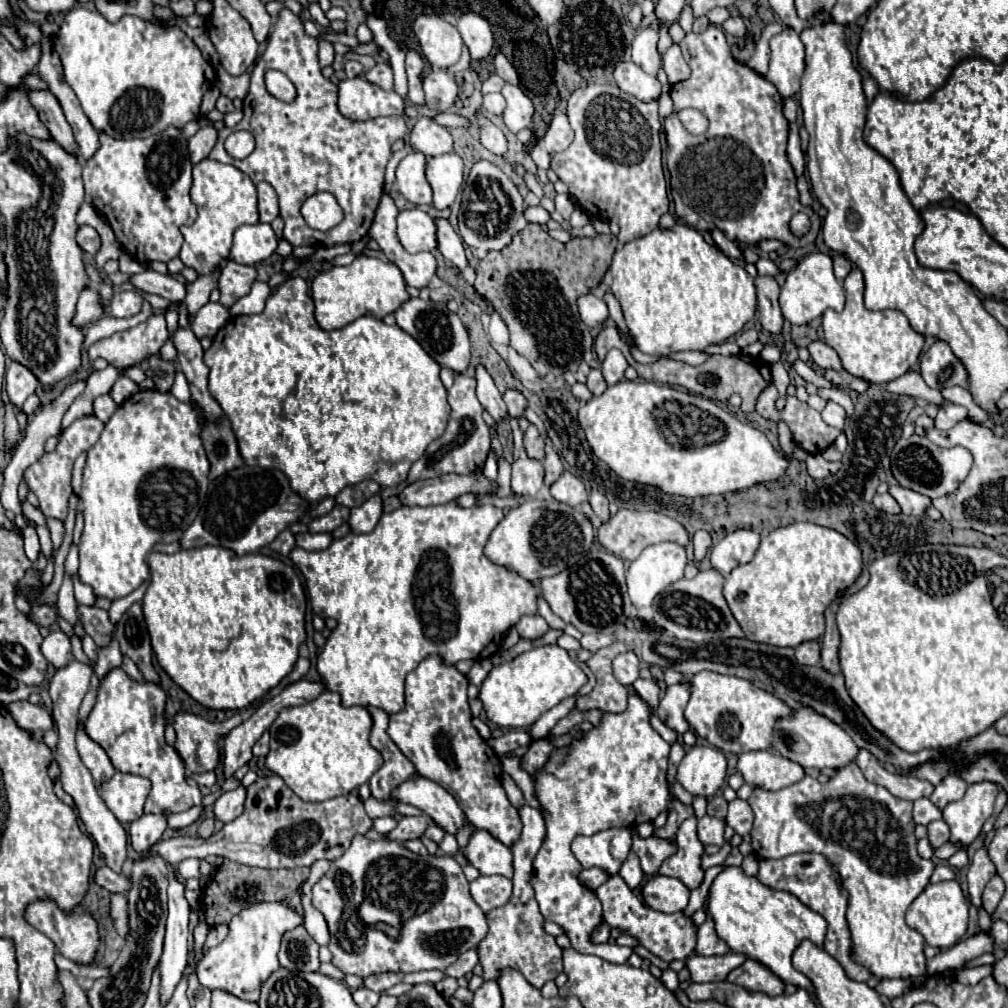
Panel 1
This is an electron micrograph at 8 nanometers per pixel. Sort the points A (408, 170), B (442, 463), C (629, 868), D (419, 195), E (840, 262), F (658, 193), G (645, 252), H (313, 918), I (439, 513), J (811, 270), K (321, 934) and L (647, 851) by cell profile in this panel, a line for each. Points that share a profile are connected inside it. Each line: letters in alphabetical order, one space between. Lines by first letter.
A D
B
C
E
F
G
H K
I
J
L

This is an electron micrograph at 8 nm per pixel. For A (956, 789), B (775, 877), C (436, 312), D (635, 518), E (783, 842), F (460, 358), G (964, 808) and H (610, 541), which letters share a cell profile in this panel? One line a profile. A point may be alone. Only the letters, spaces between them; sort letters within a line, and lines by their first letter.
A
B
C F
D H
E
G

